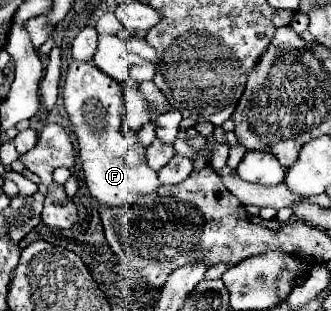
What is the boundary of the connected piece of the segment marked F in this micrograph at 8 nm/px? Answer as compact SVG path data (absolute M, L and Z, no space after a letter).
M72 61L64 85L64 105L78 139L78 155L90 195L106 207L132 207L144 193L160 187L156 171L146 163L146 149L122 135L124 93L120 83L104 75L94 63Z

